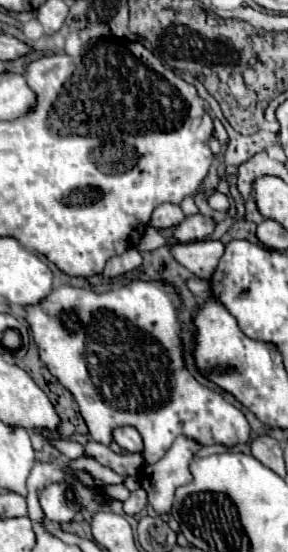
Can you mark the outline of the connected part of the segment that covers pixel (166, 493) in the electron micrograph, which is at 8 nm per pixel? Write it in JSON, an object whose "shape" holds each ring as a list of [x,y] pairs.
{"shape":[[[177,437],[163,459],[159,459],[155,465],[143,467],[139,483],[147,491],[149,505],[157,513],[169,513],[175,489],[191,481],[189,463],[199,447],[199,443],[187,437]]]}

